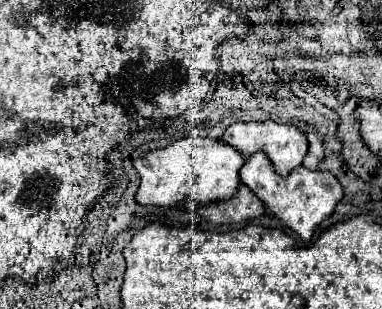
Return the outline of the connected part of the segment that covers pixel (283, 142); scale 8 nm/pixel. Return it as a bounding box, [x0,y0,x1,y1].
[222,121,308,177]

